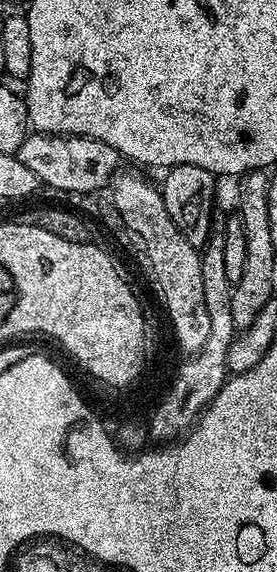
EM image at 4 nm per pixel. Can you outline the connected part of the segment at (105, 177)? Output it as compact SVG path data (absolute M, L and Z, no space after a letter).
M30 133L25 136L23 145L19 145L16 153L17 159L35 173L38 184L50 187L53 191L66 191L69 195L89 195L100 187L108 188L114 175L118 174L119 156L111 145L107 145L98 139L92 139L86 135L42 135Z

